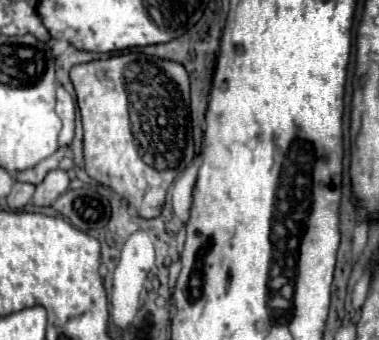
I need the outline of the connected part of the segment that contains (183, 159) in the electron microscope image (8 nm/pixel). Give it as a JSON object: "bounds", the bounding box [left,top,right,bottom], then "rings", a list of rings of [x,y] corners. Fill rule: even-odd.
{"bounds":[71,50,193,218],"rings":[[[131,50],[131,52],[123,52],[105,60],[95,60],[95,62],[87,62],[87,64],[77,64],[71,68],[71,80],[77,92],[77,104],[79,104],[79,112],[81,112],[81,120],[83,120],[83,130],[85,130],[85,172],[95,178],[99,184],[111,186],[123,200],[127,200],[129,204],[135,206],[137,214],[143,218],[155,218],[161,214],[161,208],[165,204],[165,194],[167,188],[171,186],[171,182],[175,180],[177,174],[181,174],[189,162],[193,160],[193,142],[191,142],[191,112],[189,112],[189,74],[183,68],[183,64],[173,62],[173,60],[163,60],[157,56],[147,56],[139,50]],[[129,106],[133,106],[133,122],[131,122],[131,114],[129,114]]]}

